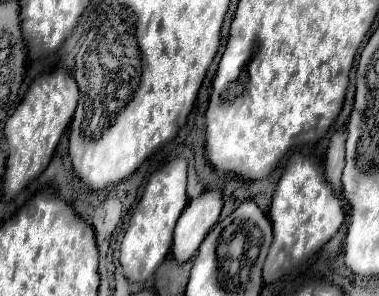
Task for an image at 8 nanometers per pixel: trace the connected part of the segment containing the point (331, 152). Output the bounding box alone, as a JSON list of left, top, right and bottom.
[326,129,346,193]

